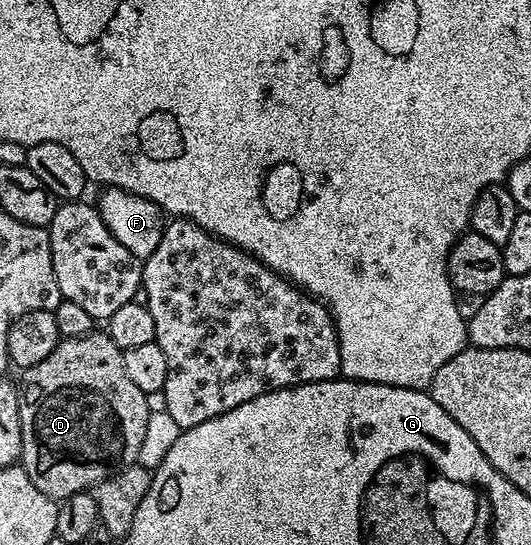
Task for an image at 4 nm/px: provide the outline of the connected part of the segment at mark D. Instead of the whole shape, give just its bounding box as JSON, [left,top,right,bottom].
[17,330,149,502]

